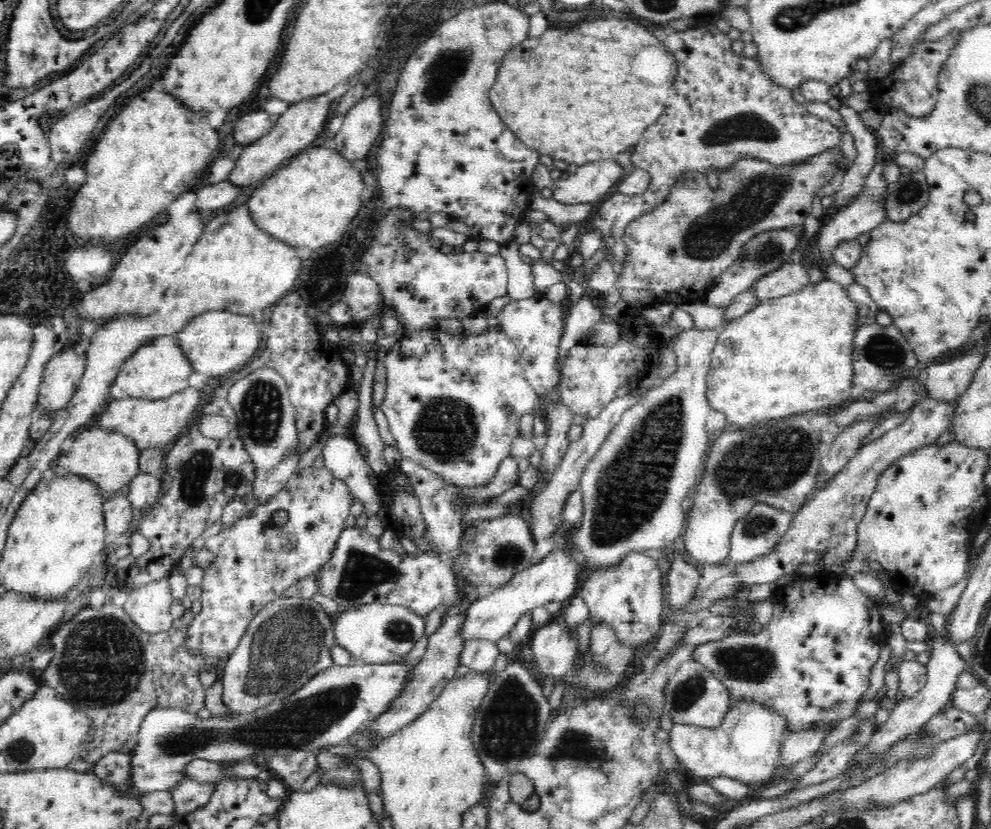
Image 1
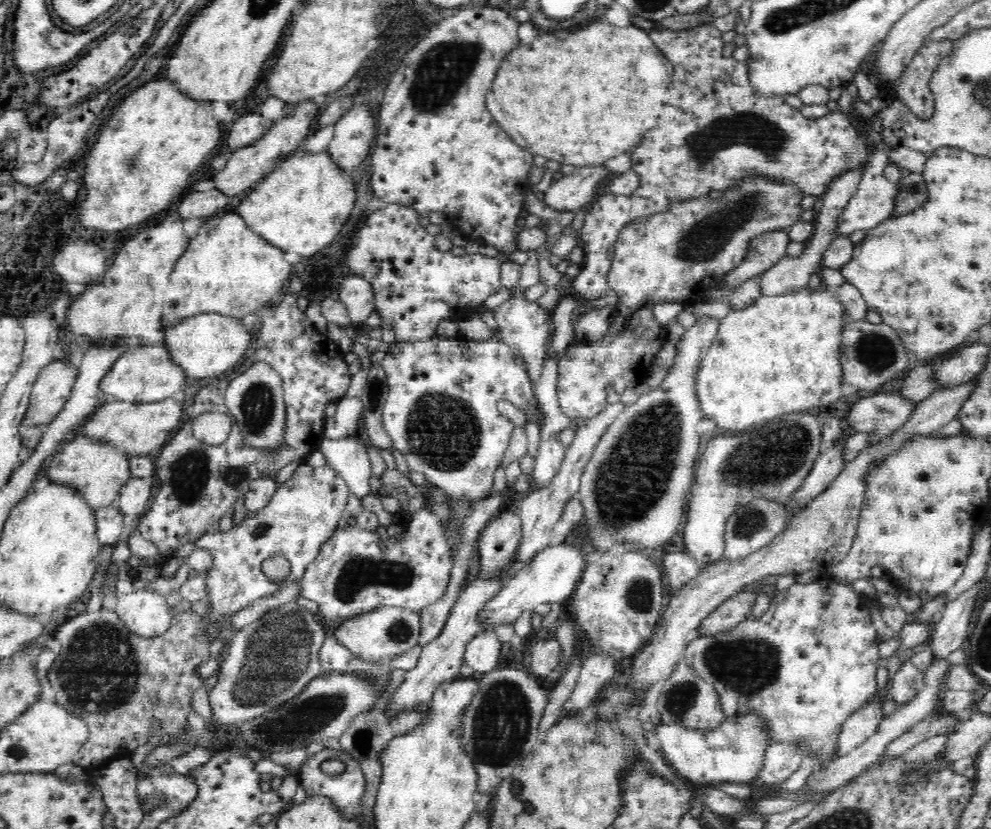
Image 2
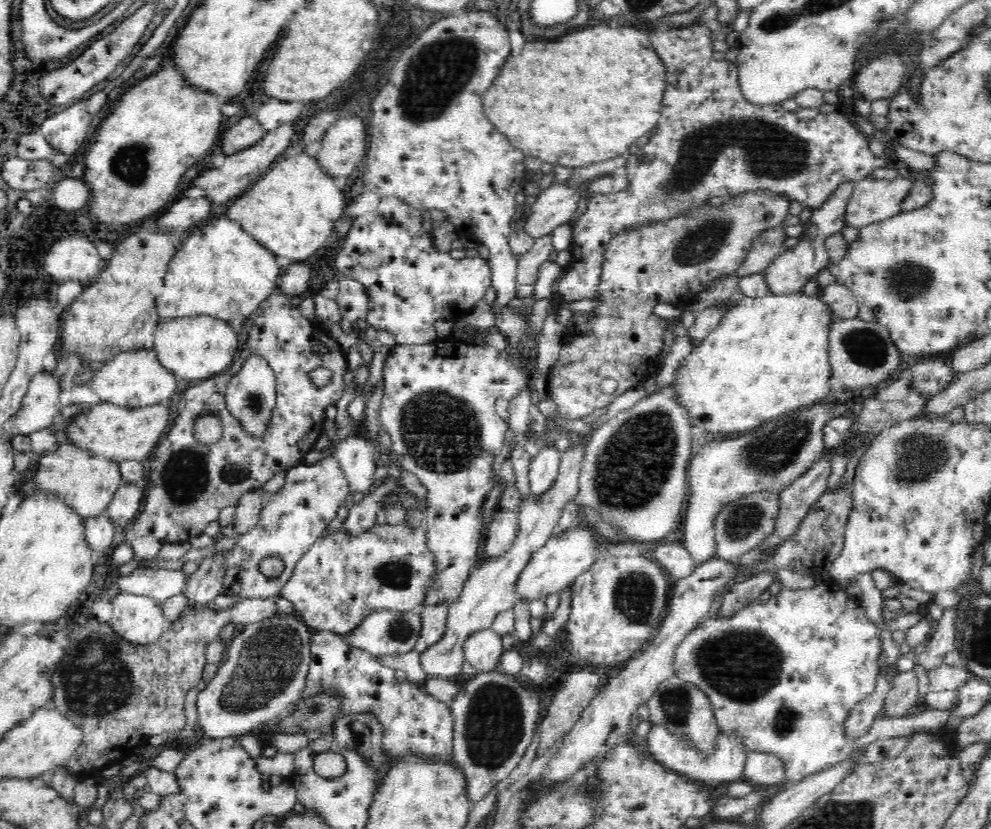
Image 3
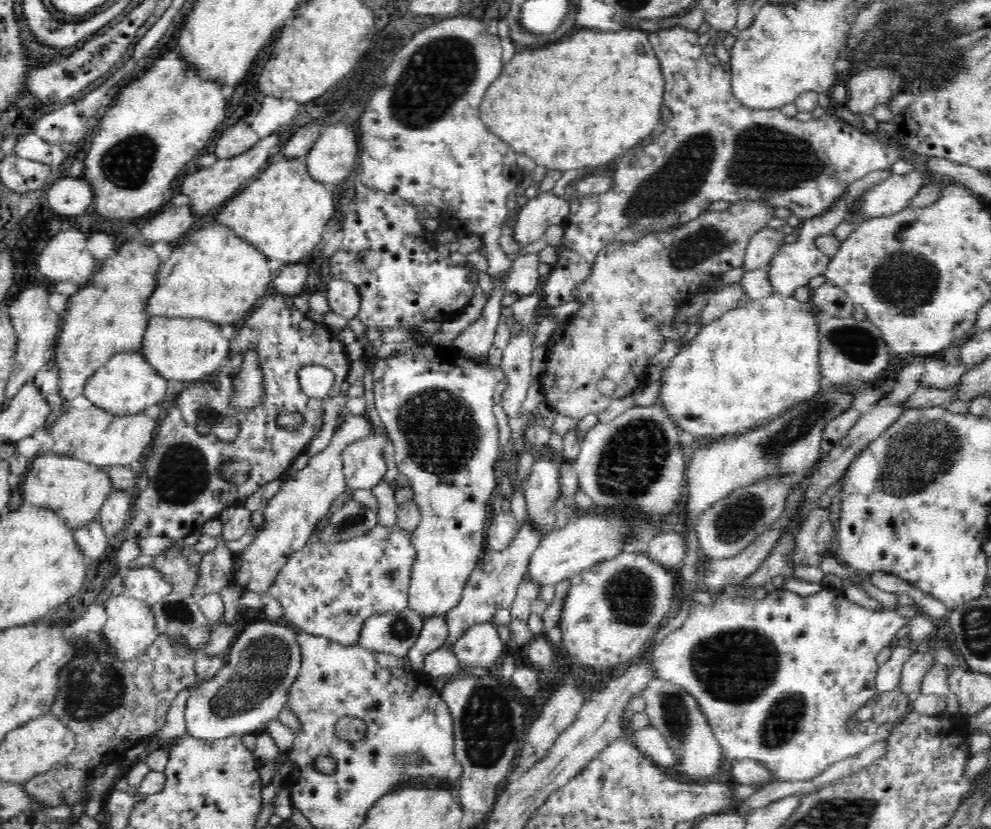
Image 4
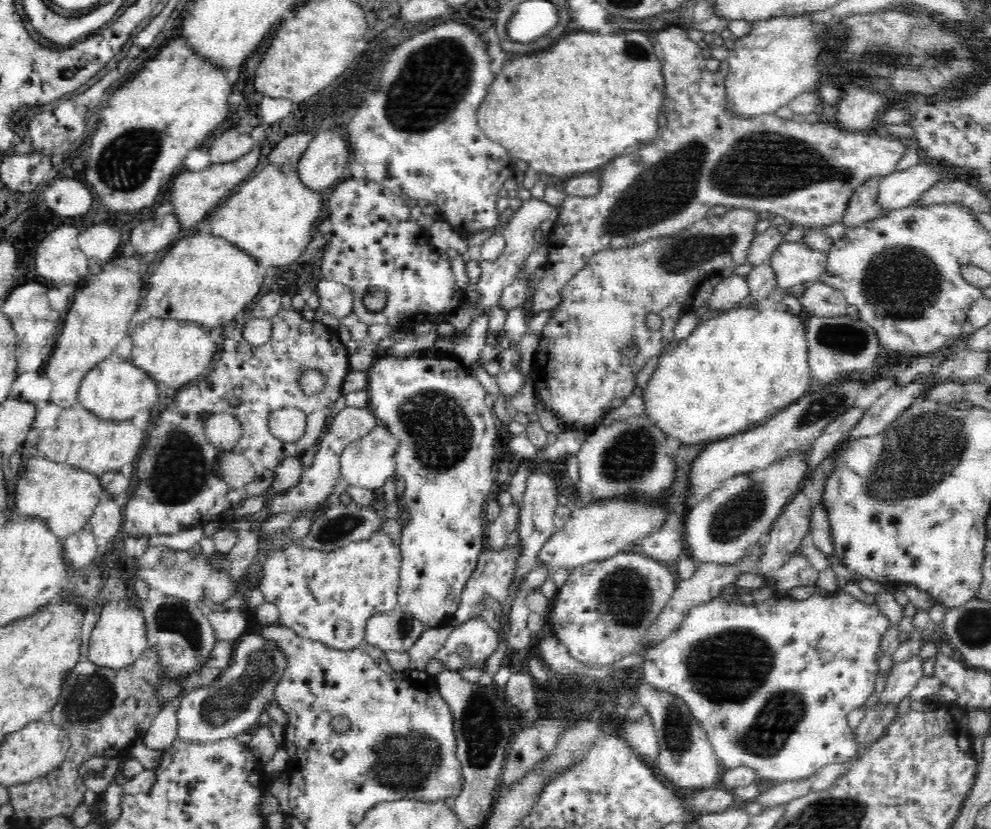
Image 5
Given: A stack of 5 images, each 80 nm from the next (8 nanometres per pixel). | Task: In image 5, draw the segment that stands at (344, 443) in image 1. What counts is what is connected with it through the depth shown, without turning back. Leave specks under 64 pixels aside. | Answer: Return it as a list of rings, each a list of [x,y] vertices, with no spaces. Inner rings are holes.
[[[378,424],[346,446],[340,460],[339,476],[352,486],[374,491],[384,486],[384,482],[396,471],[394,456],[398,448],[400,440],[383,424]]]

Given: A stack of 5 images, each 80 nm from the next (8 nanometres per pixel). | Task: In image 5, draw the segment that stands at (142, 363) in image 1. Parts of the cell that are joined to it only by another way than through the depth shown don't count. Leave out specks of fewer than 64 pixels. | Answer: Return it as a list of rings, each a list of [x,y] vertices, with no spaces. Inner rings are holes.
[[[110,354],[98,366],[82,378],[78,386],[76,400],[81,408],[90,412],[98,420],[106,423],[121,423],[131,420],[142,410],[153,407],[160,399],[158,386],[150,381],[143,371],[135,368],[131,362],[118,354]]]

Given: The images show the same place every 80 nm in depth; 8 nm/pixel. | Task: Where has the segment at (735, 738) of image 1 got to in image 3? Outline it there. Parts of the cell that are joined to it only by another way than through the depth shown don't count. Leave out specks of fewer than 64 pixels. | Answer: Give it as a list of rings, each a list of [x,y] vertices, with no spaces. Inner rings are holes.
[[[651,725],[646,738],[641,741],[641,747],[646,754],[662,765],[664,769],[680,774],[693,782],[712,785],[714,783],[742,781],[743,760],[746,752],[743,752],[738,747],[738,743],[735,743],[729,736],[719,734],[717,741],[718,748],[716,748],[716,752],[703,758],[703,756],[696,755],[685,740],[672,736],[662,726]]]

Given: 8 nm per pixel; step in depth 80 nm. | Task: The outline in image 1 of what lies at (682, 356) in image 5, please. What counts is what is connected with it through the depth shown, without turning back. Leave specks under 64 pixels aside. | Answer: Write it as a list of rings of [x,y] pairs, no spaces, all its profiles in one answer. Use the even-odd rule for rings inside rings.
[[[824,278],[818,283],[808,283],[806,287],[802,288],[798,293],[790,293],[788,296],[780,296],[772,300],[761,300],[754,309],[745,312],[743,316],[732,318],[727,320],[721,329],[718,329],[716,344],[712,352],[710,360],[710,368],[706,372],[705,378],[705,397],[710,408],[714,412],[720,412],[726,422],[728,422],[727,429],[738,430],[744,428],[744,426],[754,426],[758,422],[772,422],[776,419],[784,419],[786,417],[798,414],[804,414],[804,412],[810,412],[814,415],[814,410],[822,410],[822,408],[828,408],[828,406],[836,406],[851,399],[851,375],[852,375],[852,338],[854,338],[854,330],[858,326],[858,313],[856,313],[856,307],[852,304],[852,300],[848,299],[846,294],[846,288],[840,284]]]

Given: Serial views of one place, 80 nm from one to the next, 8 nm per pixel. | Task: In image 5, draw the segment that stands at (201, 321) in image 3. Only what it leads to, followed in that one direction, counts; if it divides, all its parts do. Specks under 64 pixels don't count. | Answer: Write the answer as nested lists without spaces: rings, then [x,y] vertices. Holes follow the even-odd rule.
[[[153,317],[134,326],[130,330],[130,340],[132,340],[129,359],[131,364],[146,373],[148,379],[154,381],[156,386],[162,384],[176,389],[203,378],[211,370],[211,360],[218,346],[209,331],[200,329],[194,324]]]

